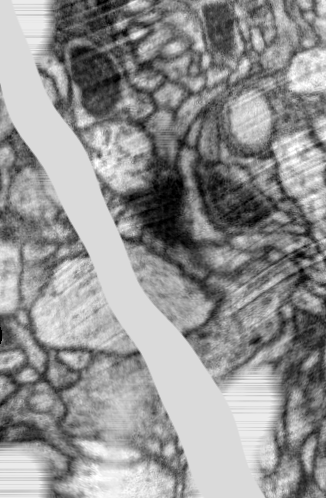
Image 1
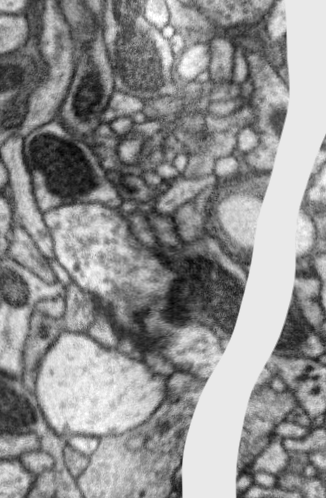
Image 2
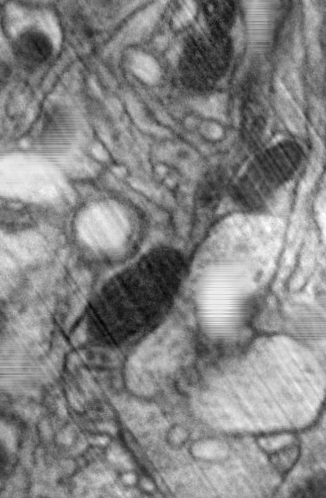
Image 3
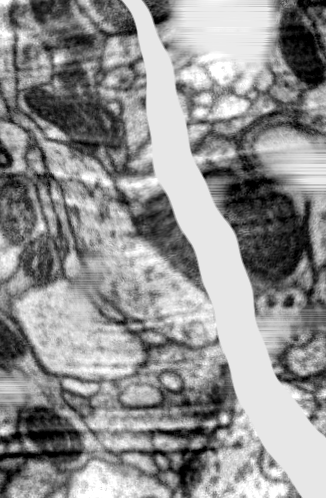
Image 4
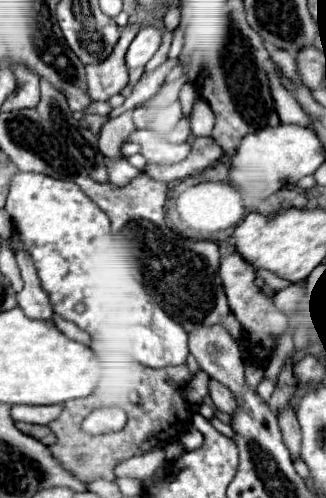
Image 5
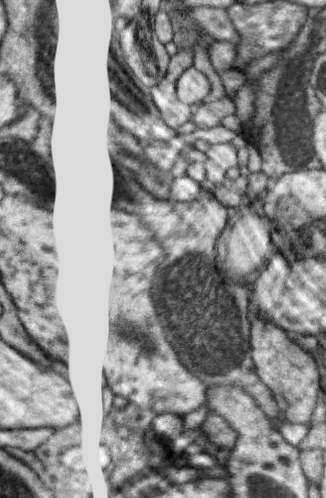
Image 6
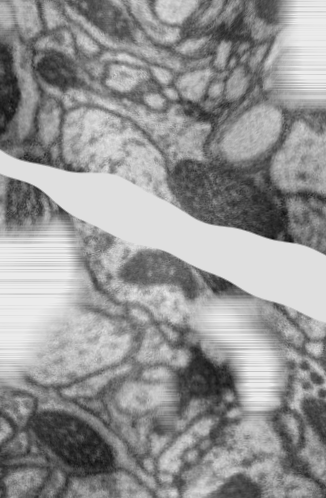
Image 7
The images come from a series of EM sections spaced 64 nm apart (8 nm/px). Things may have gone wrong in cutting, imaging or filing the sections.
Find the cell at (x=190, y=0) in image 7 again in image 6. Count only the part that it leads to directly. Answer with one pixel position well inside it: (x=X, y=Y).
(x=190, y=89)

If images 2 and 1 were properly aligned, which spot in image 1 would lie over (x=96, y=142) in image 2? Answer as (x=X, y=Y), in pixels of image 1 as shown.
(x=123, y=51)

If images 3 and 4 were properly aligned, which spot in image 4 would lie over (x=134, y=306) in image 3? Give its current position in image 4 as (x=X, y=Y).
(x=251, y=232)

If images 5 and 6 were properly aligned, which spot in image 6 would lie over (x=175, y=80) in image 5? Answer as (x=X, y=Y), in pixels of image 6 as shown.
(x=233, y=122)

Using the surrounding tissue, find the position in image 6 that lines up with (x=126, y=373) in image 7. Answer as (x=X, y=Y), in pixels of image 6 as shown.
(x=63, y=433)

